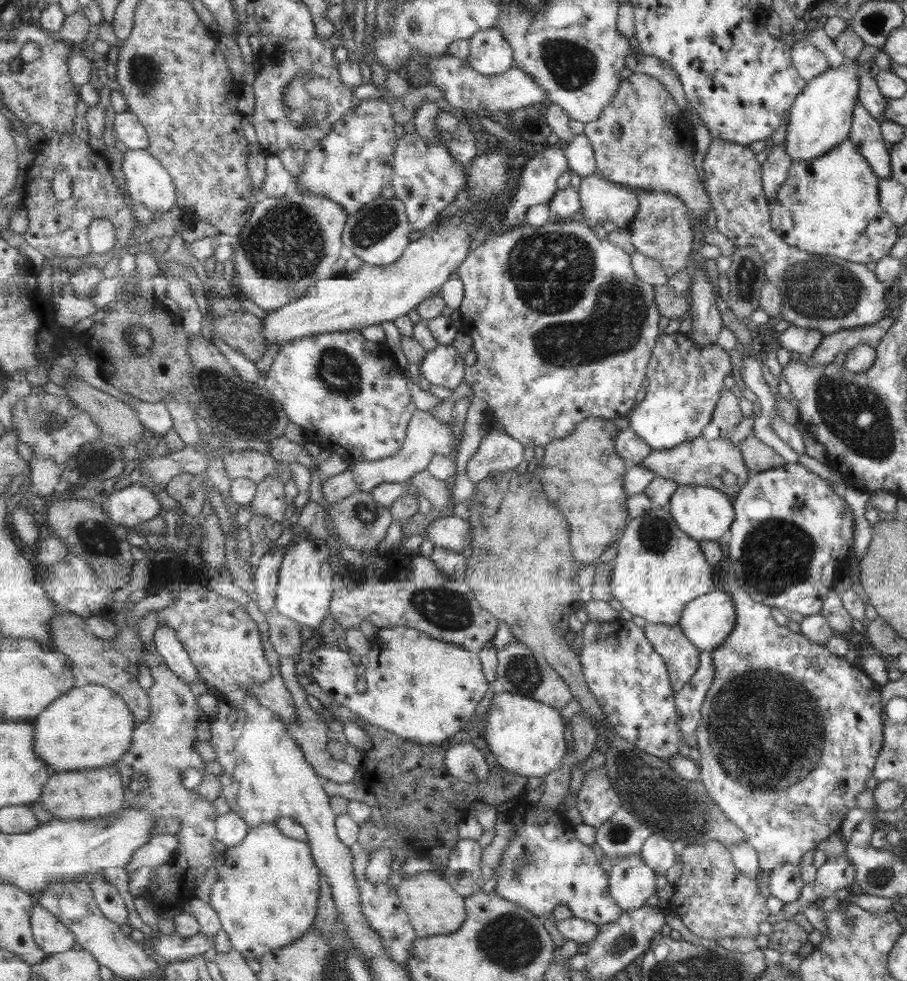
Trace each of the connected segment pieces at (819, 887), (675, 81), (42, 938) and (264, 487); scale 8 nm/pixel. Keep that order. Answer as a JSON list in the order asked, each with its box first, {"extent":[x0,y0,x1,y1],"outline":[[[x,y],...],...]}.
[{"extent":[778,853,854,920],"outline":[[[844,853],[830,857],[816,868],[813,882],[804,883],[800,895],[793,903],[783,904],[783,912],[778,913],[779,919],[791,920],[797,912],[812,903],[820,901],[833,893],[842,894],[845,886],[853,885],[854,868]]]},{"extent":[626,52,689,117],"outline":[[[639,52],[628,56],[626,68],[633,73],[648,74],[650,77],[660,80],[678,102],[681,112],[683,112],[683,117],[685,112],[689,112],[684,83],[681,82],[680,74],[669,61],[658,56],[645,55],[643,52]]]},{"extent":[32,902,75,955],"outline":[[[36,902],[32,911],[33,935],[41,950],[48,955],[56,955],[75,948],[75,934],[57,918],[57,915],[39,902]]]},{"extent":[252,477,287,523],"outline":[[[267,477],[258,483],[258,491],[252,502],[255,515],[267,516],[278,523],[287,514],[284,482],[279,477]]]}]

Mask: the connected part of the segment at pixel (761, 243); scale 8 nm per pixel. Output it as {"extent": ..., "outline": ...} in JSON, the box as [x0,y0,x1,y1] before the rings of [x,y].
{"extent":[701,138,889,336],"outline":[[[712,138],[701,164],[703,170],[703,186],[715,212],[715,226],[719,235],[723,234],[736,248],[753,247],[763,261],[766,281],[774,284],[781,295],[781,316],[791,326],[818,330],[824,336],[838,330],[851,330],[866,324],[876,324],[889,306],[883,301],[888,287],[876,279],[875,273],[869,271],[864,264],[849,262],[833,256],[808,254],[797,248],[788,246],[771,230],[767,201],[761,185],[761,166],[755,154],[735,142],[723,138]]]}

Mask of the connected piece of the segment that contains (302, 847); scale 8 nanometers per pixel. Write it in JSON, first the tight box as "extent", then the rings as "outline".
{"extent":[210,822,322,960],"outline":[[[264,822],[248,830],[241,844],[225,849],[217,865],[218,874],[212,885],[210,904],[217,912],[222,930],[227,932],[233,948],[247,960],[261,960],[270,950],[289,946],[312,930],[319,913],[322,874],[313,858],[308,841],[291,838],[276,824]]]}

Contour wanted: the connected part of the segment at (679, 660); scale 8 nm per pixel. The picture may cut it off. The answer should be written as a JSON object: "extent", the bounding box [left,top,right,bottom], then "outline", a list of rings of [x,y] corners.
{"extent":[644,622,697,692],"outline":[[[646,622],[644,626],[646,637],[652,642],[657,653],[668,664],[669,677],[672,680],[673,691],[679,692],[688,685],[691,676],[697,669],[697,648],[689,642],[681,625],[666,625]]]}

